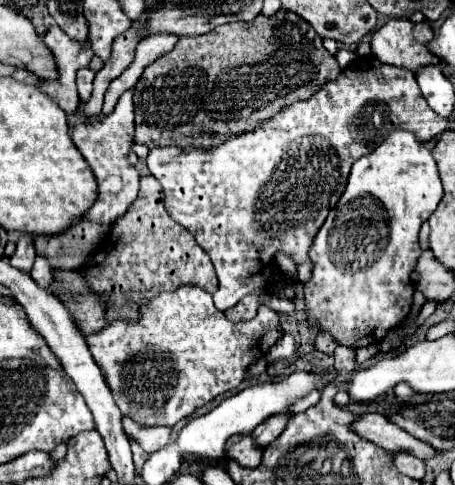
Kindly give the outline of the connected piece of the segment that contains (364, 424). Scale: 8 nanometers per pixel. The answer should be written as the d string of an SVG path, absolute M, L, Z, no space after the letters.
M362 413L352 421L350 427L364 439L388 451L404 451L404 453L416 455L418 459L428 459L436 451L432 445L412 437L410 433L406 433L404 429L390 423L384 415L378 415L378 413Z

